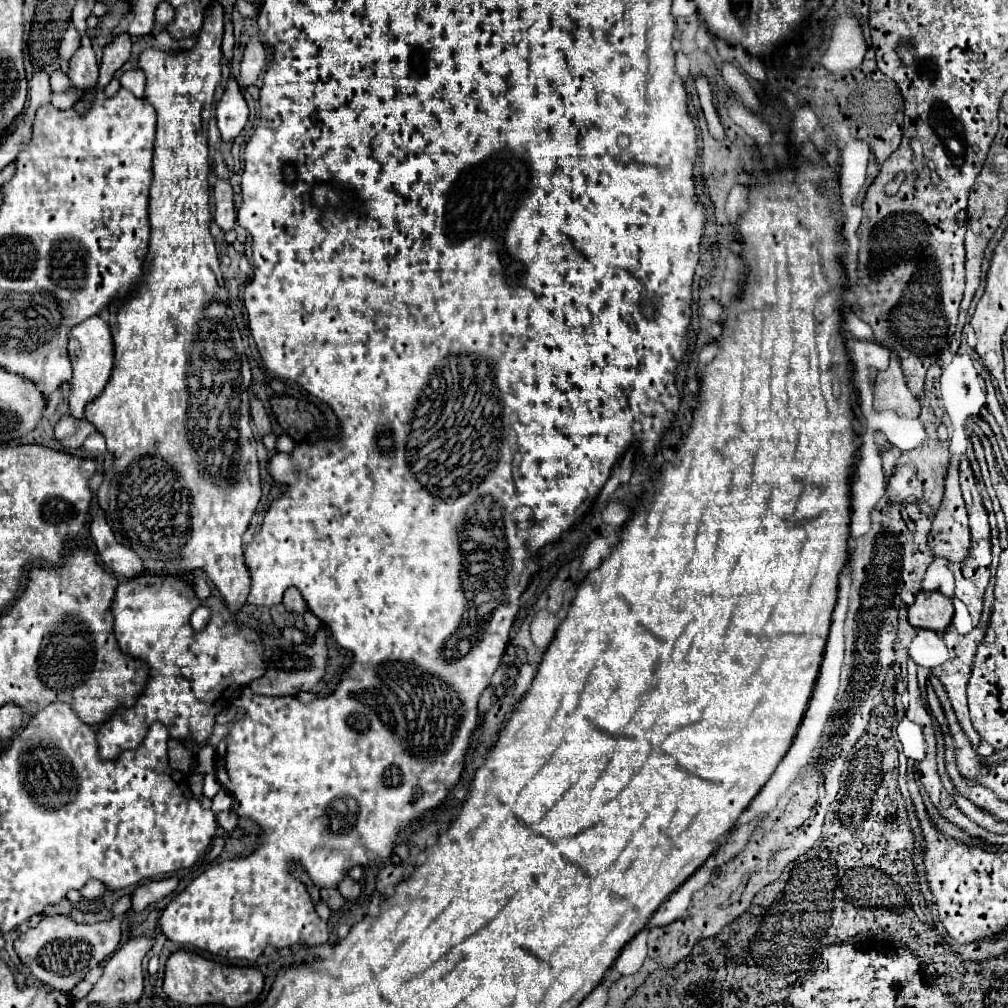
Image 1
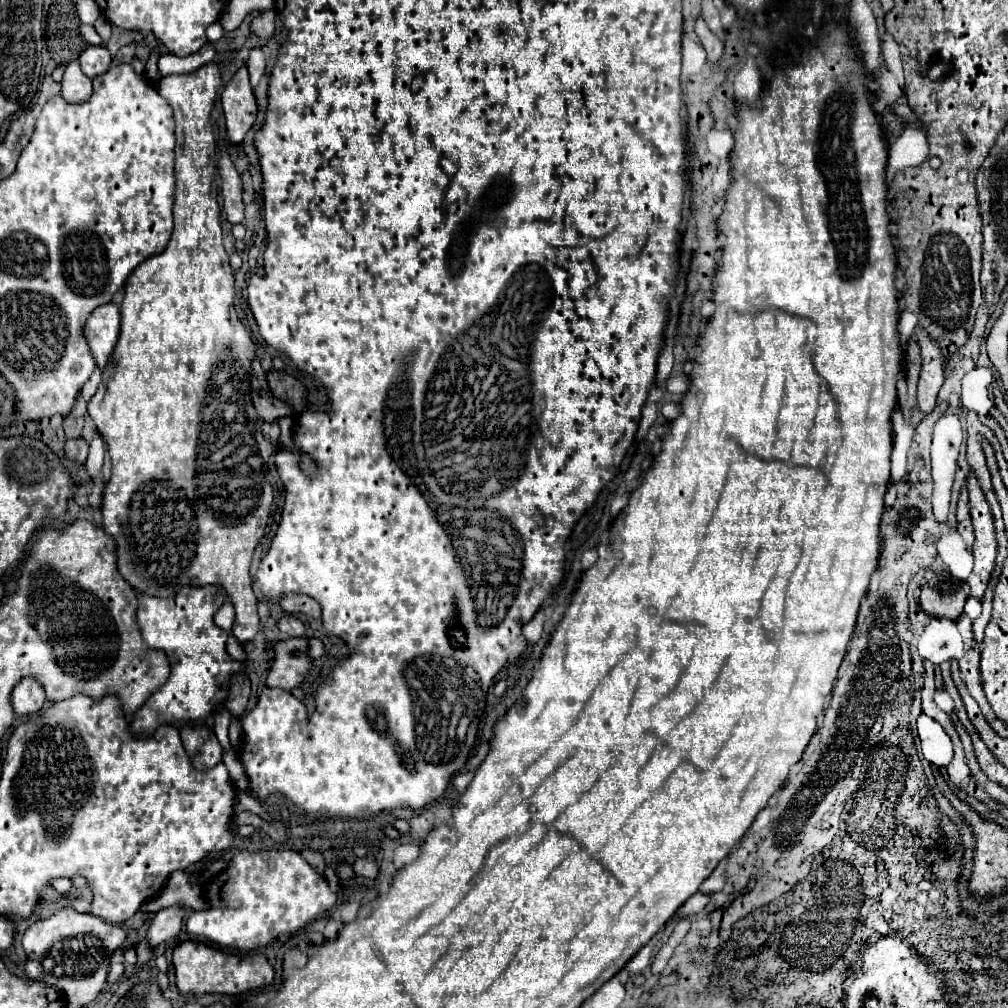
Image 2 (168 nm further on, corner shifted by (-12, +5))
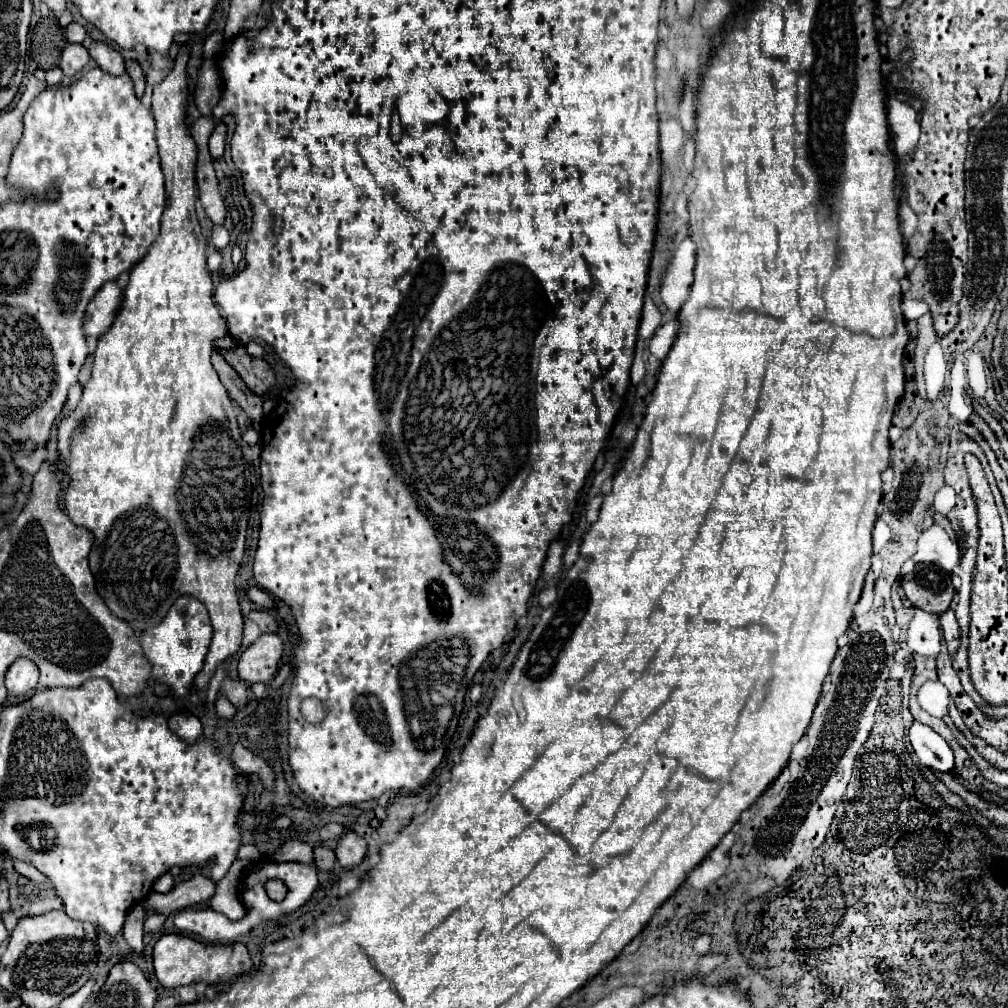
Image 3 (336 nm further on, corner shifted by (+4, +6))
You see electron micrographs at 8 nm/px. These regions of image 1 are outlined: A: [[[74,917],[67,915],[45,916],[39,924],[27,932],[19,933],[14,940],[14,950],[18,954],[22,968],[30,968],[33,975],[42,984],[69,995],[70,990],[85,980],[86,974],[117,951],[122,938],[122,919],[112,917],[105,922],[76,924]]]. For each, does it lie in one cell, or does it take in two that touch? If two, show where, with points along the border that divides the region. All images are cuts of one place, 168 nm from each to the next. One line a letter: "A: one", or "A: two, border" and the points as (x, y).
A: one

